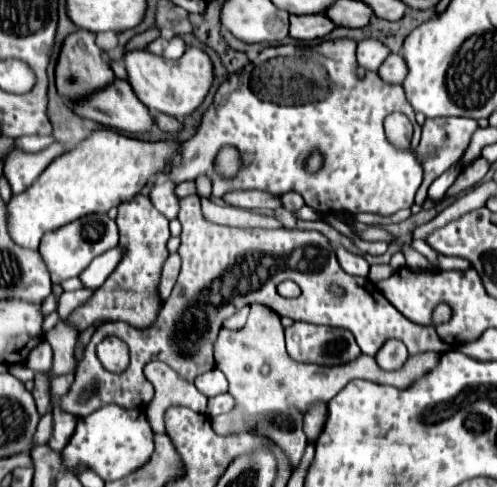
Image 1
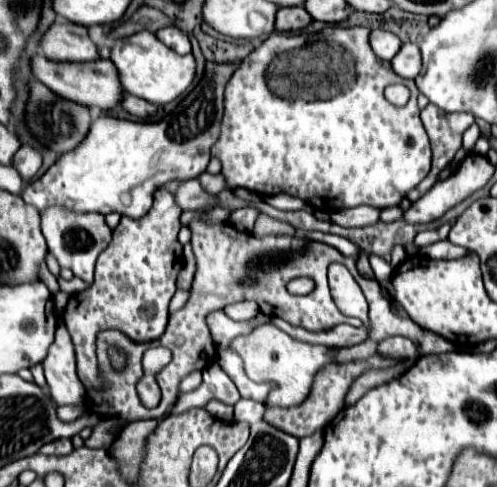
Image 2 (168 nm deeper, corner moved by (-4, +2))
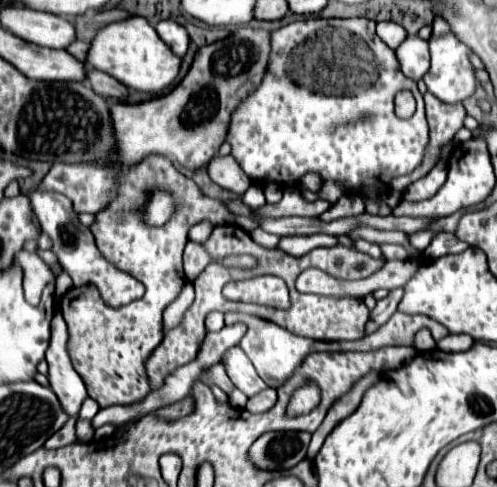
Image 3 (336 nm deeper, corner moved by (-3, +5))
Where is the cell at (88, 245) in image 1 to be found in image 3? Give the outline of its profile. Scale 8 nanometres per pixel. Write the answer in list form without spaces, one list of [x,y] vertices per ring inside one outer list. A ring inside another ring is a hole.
[[[35,189],[27,197],[31,199],[31,205],[33,205],[37,221],[41,225],[41,231],[47,233],[51,237],[51,241],[53,241],[53,253],[57,255],[59,265],[71,275],[75,287],[87,285],[87,283],[97,285],[99,293],[103,295],[105,301],[109,301],[107,305],[111,305],[111,307],[121,307],[121,305],[127,305],[127,303],[143,297],[145,287],[135,277],[115,269],[111,263],[107,263],[101,257],[101,253],[99,253],[97,245],[95,245],[95,237],[93,237],[91,229],[81,225],[71,201],[65,195]]]

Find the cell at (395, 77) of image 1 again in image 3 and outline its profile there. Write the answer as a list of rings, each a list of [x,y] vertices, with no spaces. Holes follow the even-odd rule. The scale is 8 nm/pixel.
[[[419,35],[407,37],[395,53],[397,53],[399,65],[401,65],[401,71],[405,73],[405,77],[419,81],[427,73],[429,49],[427,49],[427,41],[423,41]]]

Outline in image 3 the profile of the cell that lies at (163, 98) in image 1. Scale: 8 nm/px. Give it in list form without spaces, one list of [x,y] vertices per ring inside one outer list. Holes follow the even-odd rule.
[[[131,17],[103,27],[91,43],[87,63],[91,65],[91,69],[115,77],[129,89],[145,91],[151,95],[167,91],[177,79],[181,69],[181,57],[171,53],[171,47],[159,39],[157,31],[143,17]],[[121,25],[123,25],[123,39],[121,39]]]

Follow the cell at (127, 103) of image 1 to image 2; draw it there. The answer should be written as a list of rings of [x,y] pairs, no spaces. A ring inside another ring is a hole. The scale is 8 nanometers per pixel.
[[[34,54],[30,58],[30,70],[32,70],[32,76],[36,80],[40,80],[42,84],[46,84],[52,92],[56,92],[56,94],[60,94],[68,100],[88,104],[90,108],[98,106],[102,110],[108,110],[122,100],[122,86],[120,86],[120,80],[118,80],[118,72],[116,72],[116,66],[110,60],[94,60],[94,62],[78,62],[78,64],[68,62],[68,64],[64,64],[64,62],[48,60],[42,54]]]

